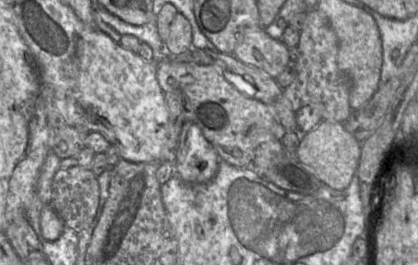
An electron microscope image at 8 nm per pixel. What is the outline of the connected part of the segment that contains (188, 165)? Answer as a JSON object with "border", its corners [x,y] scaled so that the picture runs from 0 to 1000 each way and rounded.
{"border":[[[443,457],[419,577],[421,660],[455,694],[493,694],[517,660],[526,596],[481,487]]]}

